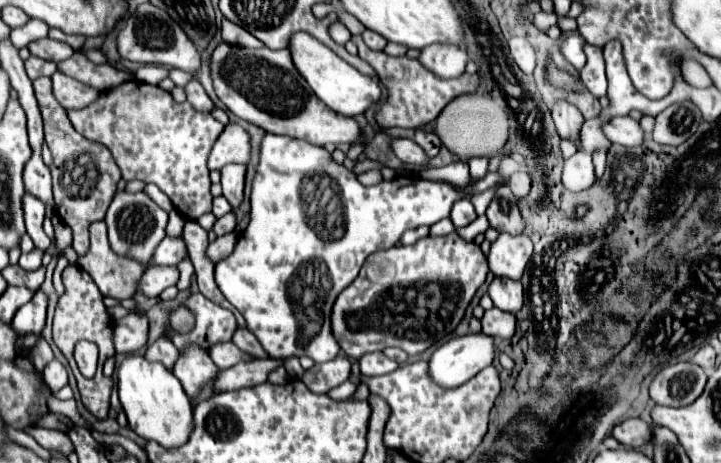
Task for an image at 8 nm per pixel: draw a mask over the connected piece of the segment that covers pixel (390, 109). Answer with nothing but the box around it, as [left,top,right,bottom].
[351,36,479,128]

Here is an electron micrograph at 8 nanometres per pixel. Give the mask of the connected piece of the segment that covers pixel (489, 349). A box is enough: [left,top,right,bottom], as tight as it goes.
[429,334,495,388]

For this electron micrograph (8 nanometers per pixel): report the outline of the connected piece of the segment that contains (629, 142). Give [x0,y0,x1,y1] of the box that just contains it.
[603,116,645,146]

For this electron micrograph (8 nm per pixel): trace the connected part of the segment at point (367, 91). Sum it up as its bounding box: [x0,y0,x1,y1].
[287,32,381,116]

